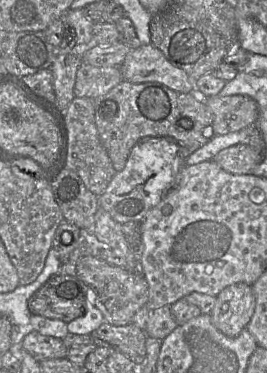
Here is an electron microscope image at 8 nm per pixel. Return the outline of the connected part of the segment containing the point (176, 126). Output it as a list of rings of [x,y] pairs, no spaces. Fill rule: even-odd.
[[[123,80],[105,95],[92,99],[95,100],[95,123],[98,136],[116,172],[124,169],[132,148],[142,139],[171,140],[179,147],[181,157],[187,158],[216,136],[212,112],[195,90],[192,93],[182,93],[158,82],[134,84]]]

